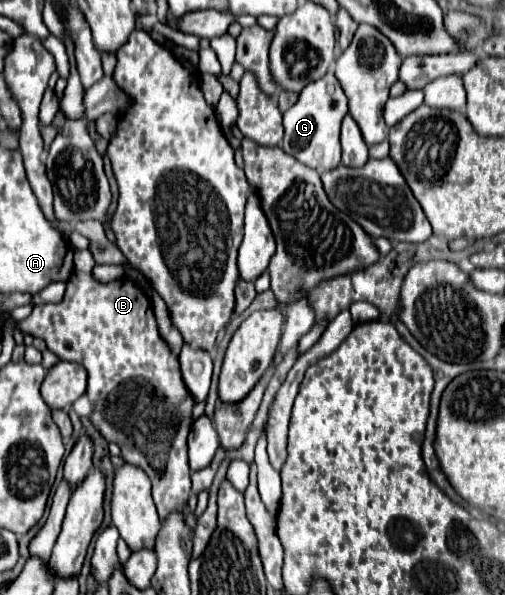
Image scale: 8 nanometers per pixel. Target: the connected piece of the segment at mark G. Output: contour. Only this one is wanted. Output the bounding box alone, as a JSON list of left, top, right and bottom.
[282,70,348,172]

